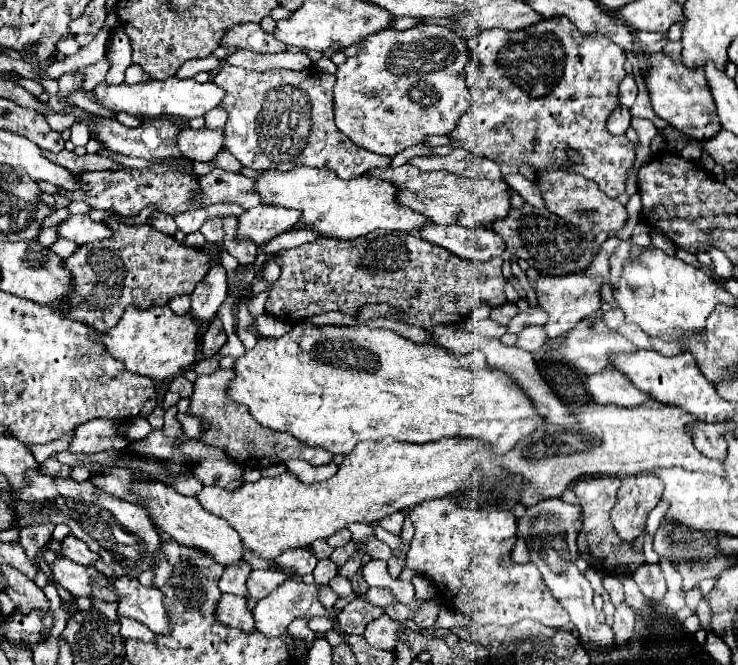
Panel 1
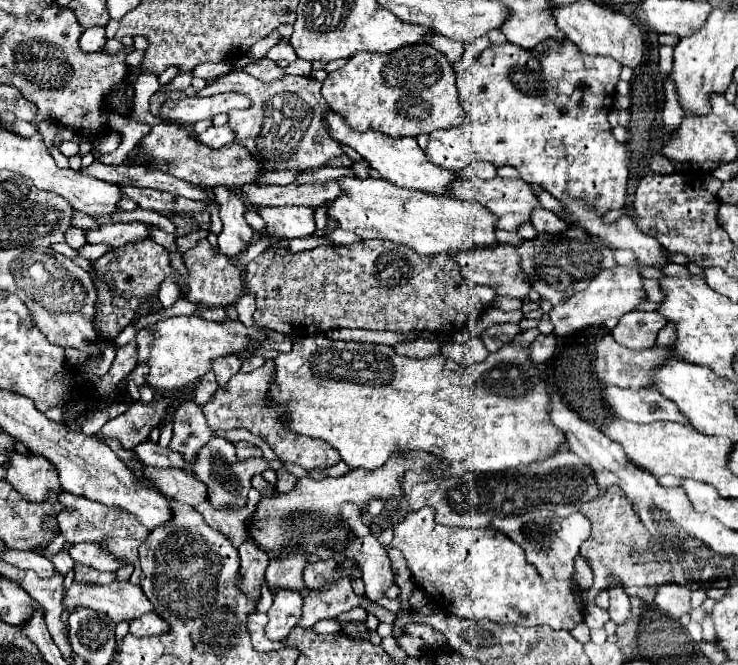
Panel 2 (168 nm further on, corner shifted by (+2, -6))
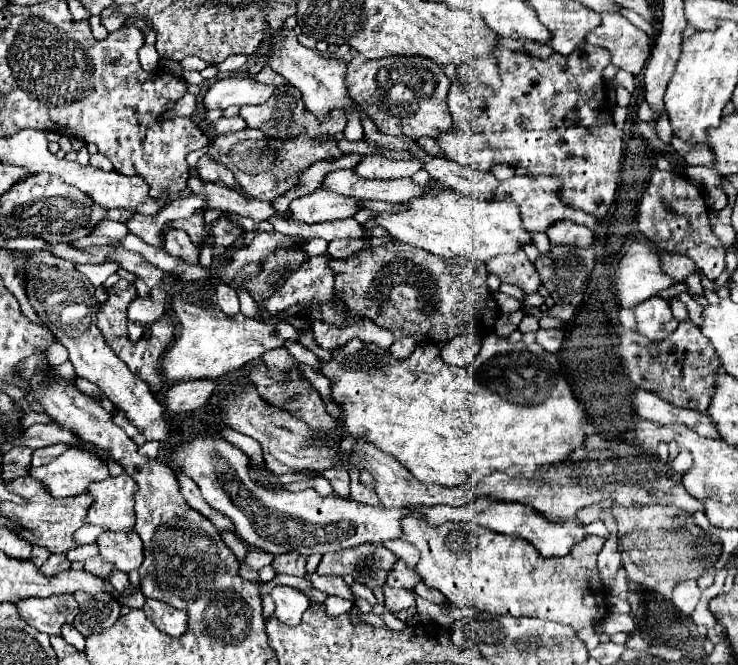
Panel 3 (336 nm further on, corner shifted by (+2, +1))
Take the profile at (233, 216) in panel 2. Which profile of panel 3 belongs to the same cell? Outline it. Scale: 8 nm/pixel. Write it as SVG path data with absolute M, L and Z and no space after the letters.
M202 156L198 160L198 176L202 176L208 182L222 182L228 188L236 188L236 178L230 170L226 170L226 166L222 166L220 162L214 162L206 156Z

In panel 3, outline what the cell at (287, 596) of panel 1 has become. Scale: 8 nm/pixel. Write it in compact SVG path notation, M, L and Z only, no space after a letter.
M274 586L270 594L276 604L274 616L286 626L298 626L304 610L308 608L308 598L292 586Z

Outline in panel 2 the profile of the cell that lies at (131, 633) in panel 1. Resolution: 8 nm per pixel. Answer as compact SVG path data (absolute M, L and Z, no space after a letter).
M154 611L146 613L144 617L138 617L130 623L130 633L136 637L146 637L146 635L162 635L170 631L170 625L158 617Z

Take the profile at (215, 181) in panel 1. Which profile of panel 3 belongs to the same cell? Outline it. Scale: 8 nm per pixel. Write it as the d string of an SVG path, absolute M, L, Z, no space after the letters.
M334 170L326 174L320 188L342 194L346 198L386 202L408 202L410 198L422 194L422 188L418 188L410 178L366 180L356 176L354 170Z

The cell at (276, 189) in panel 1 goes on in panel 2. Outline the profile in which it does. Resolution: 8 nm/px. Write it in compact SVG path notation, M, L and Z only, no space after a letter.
M344 177L338 179L346 195L328 203L328 217L334 217L346 231L360 235L362 239L384 239L412 247L420 255L458 253L478 247L496 247L498 217L476 201L462 201L442 197L426 191L396 187L390 181Z

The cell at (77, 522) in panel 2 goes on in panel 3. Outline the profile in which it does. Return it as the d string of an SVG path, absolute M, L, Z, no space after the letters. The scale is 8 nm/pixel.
M128 474L98 482L92 490L98 494L98 500L88 510L88 522L114 532L132 532L136 524L134 490L136 484Z

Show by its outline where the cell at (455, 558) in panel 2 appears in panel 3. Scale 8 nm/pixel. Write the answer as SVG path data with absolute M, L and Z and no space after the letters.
M420 510L406 514L402 520L402 536L400 540L416 546L420 550L420 562L416 564L416 572L422 582L430 588L440 590L454 606L458 608L478 608L488 614L508 614L508 616L530 616L544 618L552 622L560 622L572 626L574 630L582 630L586 626L594 626L606 612L606 592L602 590L602 582L598 582L596 554L604 546L604 538L586 536L582 544L574 546L568 556L562 558L542 558L534 552L534 546L524 538L512 538L506 534L492 532L478 524L468 522L444 522L440 526L430 526L426 516Z

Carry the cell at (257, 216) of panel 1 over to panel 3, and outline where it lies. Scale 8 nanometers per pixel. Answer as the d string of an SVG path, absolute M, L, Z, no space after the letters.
M316 190L308 196L296 198L290 204L290 220L316 224L338 218L352 218L358 212L356 200L342 198L338 194L330 194L328 190Z

